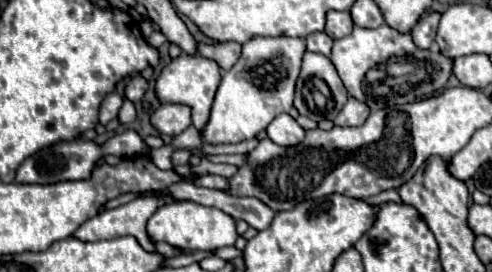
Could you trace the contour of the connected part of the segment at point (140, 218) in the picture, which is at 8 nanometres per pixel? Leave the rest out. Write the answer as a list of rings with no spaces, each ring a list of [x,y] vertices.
[[[136,198],[124,206],[118,206],[114,210],[102,210],[94,218],[86,220],[72,236],[82,242],[96,242],[96,240],[108,240],[108,238],[122,238],[122,236],[134,236],[144,250],[154,252],[154,244],[150,242],[146,234],[146,222],[166,202],[174,202],[168,198]]]

